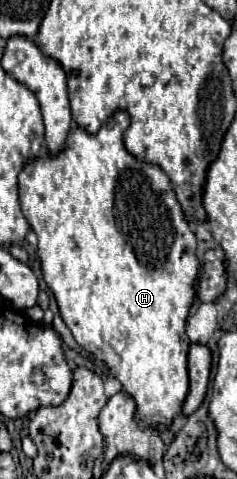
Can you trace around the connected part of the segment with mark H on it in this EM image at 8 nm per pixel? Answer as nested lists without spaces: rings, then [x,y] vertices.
[[[115,113],[111,115],[103,127],[99,129],[97,135],[89,135],[83,129],[71,129],[69,137],[67,137],[67,149],[61,151],[59,155],[49,155],[49,157],[39,157],[33,159],[25,165],[25,169],[19,173],[19,201],[21,201],[21,209],[23,215],[27,217],[27,221],[31,223],[31,229],[37,233],[39,237],[39,259],[41,259],[41,271],[43,271],[43,279],[49,285],[49,289],[53,291],[61,317],[65,321],[65,325],[71,329],[75,341],[89,353],[93,353],[97,359],[105,361],[105,365],[109,367],[109,371],[113,373],[113,377],[117,377],[125,389],[127,395],[133,397],[135,401],[135,421],[139,427],[153,427],[157,431],[171,427],[173,419],[181,415],[181,407],[183,401],[187,397],[189,391],[189,371],[187,371],[187,351],[189,351],[189,337],[185,335],[185,321],[191,309],[191,303],[195,299],[195,279],[199,275],[199,259],[195,255],[195,235],[191,233],[187,219],[181,211],[181,205],[177,203],[177,199],[173,197],[171,191],[171,181],[169,177],[153,163],[143,163],[137,161],[123,145],[123,133],[129,127],[129,117],[127,113]]]

